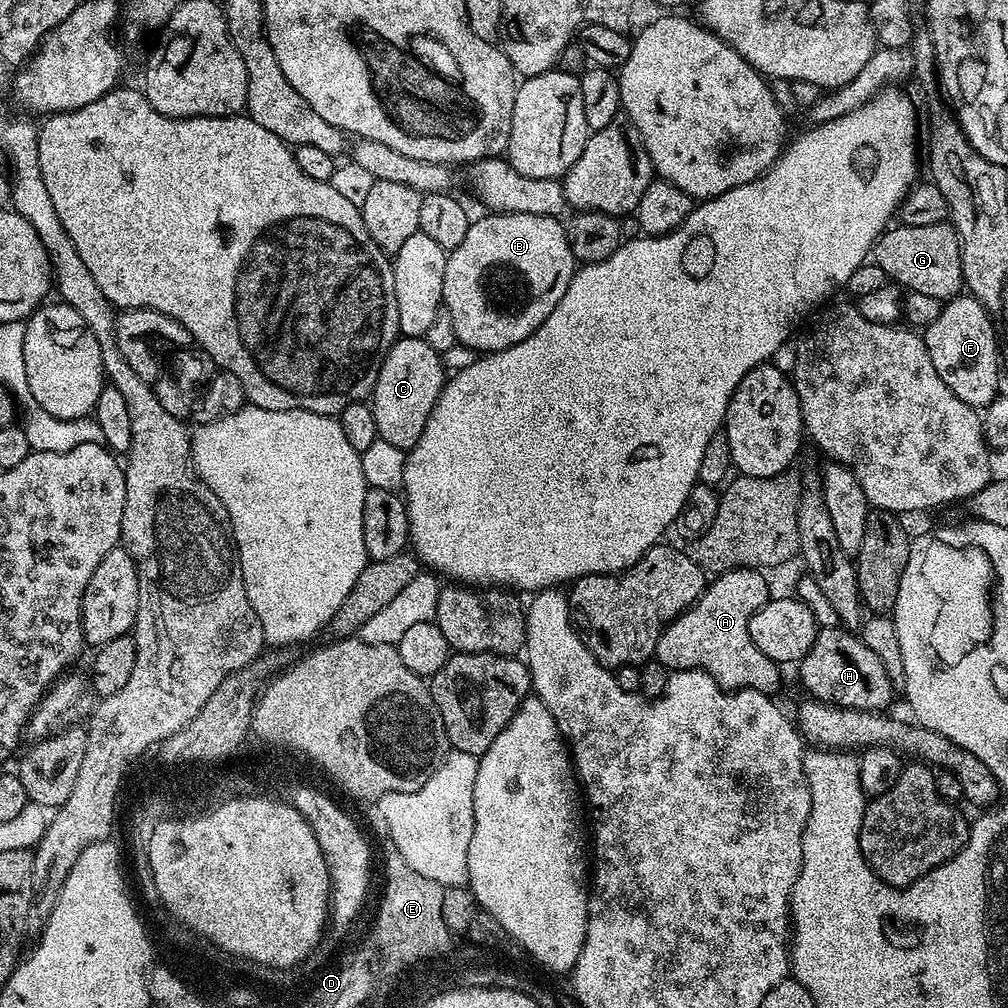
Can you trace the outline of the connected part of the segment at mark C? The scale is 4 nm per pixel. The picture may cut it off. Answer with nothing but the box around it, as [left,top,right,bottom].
[370,335,446,450]

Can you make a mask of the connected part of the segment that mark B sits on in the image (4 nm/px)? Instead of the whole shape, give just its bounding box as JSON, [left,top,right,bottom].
[442,212,578,354]

